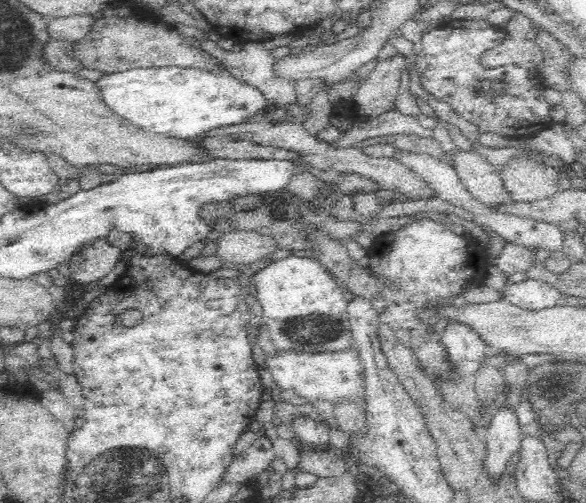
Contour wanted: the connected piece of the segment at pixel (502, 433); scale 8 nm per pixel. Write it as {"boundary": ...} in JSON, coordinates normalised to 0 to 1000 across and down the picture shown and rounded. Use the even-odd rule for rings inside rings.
{"boundary":[[[855,807],[838,827],[828,879],[831,889],[828,928],[843,954],[863,942],[867,918],[887,895],[891,865],[889,847],[875,811]]]}

